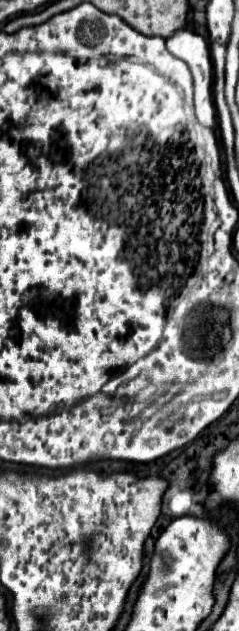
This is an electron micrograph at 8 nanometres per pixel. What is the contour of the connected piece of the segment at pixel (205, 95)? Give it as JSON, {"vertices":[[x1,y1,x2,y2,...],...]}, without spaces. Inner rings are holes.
{"vertices":[[176,30,166,38,166,48,184,60,194,78,194,108,200,124,212,128,216,120,212,102,212,60,206,40,190,30]]}

